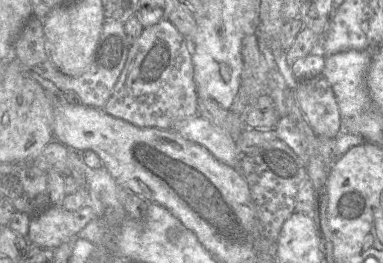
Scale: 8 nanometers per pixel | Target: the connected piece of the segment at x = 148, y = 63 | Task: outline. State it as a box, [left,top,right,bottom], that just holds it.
[103,19,198,129]

